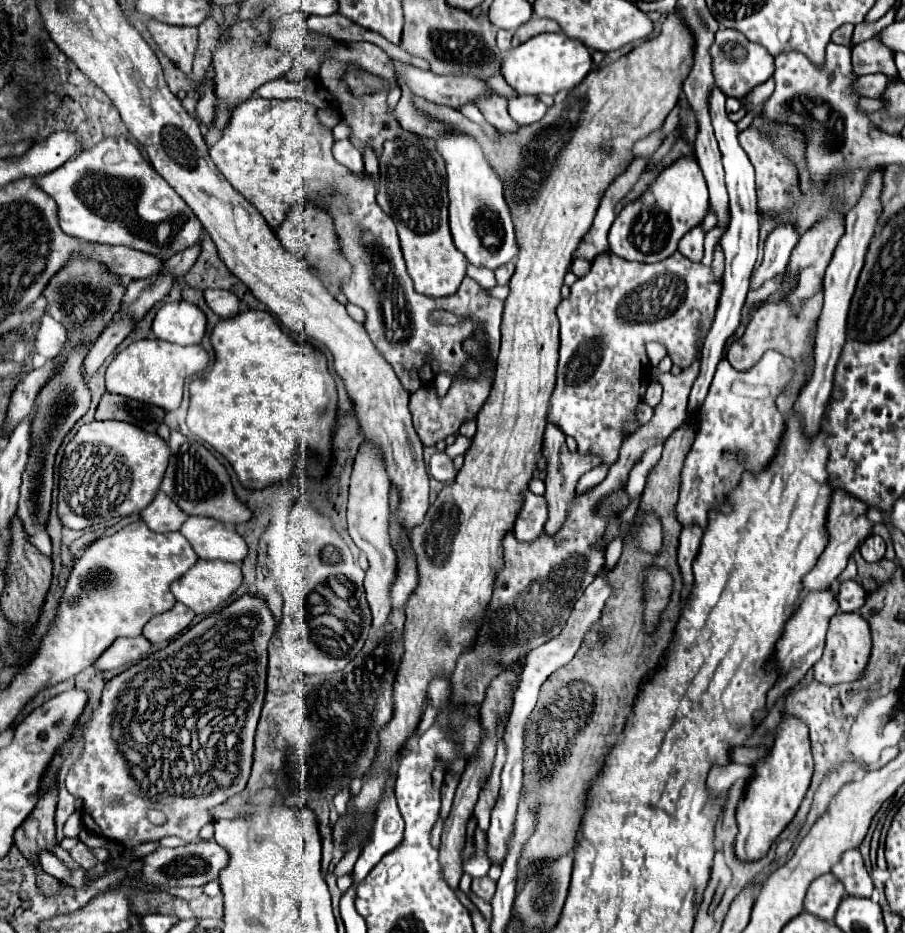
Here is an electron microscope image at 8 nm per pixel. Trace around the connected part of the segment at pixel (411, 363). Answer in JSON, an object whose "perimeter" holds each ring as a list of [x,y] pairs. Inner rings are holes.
{"perimeter":[[[248,99],[232,111],[228,127],[210,147],[210,157],[228,183],[262,213],[272,229],[282,223],[290,205],[302,203],[304,199],[316,201],[334,217],[342,251],[354,267],[342,291],[350,303],[366,311],[364,327],[372,343],[408,391],[432,385],[440,371],[448,371],[456,379],[458,371],[466,367],[466,373],[474,377],[480,369],[462,349],[462,341],[480,323],[486,323],[488,353],[496,359],[504,301],[488,297],[470,277],[464,277],[460,289],[450,297],[430,299],[414,291],[402,259],[396,225],[376,203],[376,189],[370,175],[358,179],[336,163],[332,157],[332,131],[318,123],[314,105],[300,99]],[[434,311],[466,315],[470,321],[462,323],[462,327],[432,323],[430,317]]]}

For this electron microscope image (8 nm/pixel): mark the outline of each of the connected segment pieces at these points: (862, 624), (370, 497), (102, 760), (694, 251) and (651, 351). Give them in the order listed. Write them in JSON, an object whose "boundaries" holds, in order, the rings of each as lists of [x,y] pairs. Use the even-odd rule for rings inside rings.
{"boundaries":[[[[836,613],[830,619],[830,627],[828,627],[828,635],[826,635],[826,647],[824,647],[824,655],[820,659],[818,665],[812,667],[814,671],[814,679],[826,685],[834,685],[834,683],[846,683],[846,681],[856,681],[870,657],[870,629],[868,629],[868,621],[858,617],[858,613]]],[[[360,445],[360,451],[354,461],[352,481],[350,481],[350,501],[348,501],[348,533],[352,541],[362,549],[370,561],[370,569],[366,571],[364,589],[366,599],[372,611],[372,627],[382,627],[390,615],[390,585],[396,577],[394,565],[396,555],[390,547],[388,539],[388,489],[390,479],[386,477],[386,465],[382,465],[382,457],[378,457],[378,449],[374,445]]],[[[244,595],[238,601],[230,603],[228,607],[224,607],[218,613],[212,613],[210,617],[202,619],[200,623],[196,623],[194,627],[190,627],[186,633],[182,633],[178,639],[174,639],[168,647],[152,653],[150,657],[142,659],[140,663],[132,665],[130,669],[126,669],[122,675],[116,675],[112,681],[108,681],[108,685],[104,687],[102,693],[102,701],[98,705],[98,709],[92,713],[92,721],[88,727],[84,727],[84,751],[82,757],[72,765],[68,777],[66,777],[66,789],[82,799],[84,809],[82,809],[82,823],[86,829],[90,829],[92,833],[112,839],[116,843],[122,843],[124,847],[134,847],[152,839],[162,839],[168,835],[176,835],[176,833],[198,833],[208,821],[212,821],[212,817],[208,815],[208,811],[220,803],[224,803],[230,795],[236,795],[244,789],[248,775],[250,775],[250,767],[252,767],[252,751],[254,751],[254,731],[256,731],[256,723],[260,717],[260,709],[264,703],[264,693],[266,693],[266,663],[268,663],[268,641],[274,629],[274,619],[266,607],[266,603],[260,597],[250,597]],[[112,799],[120,799],[122,805],[112,805]],[[148,809],[160,809],[168,821],[164,825],[152,825],[146,819],[146,811]]],[[[696,225],[694,229],[690,229],[690,233],[686,233],[686,237],[680,241],[678,251],[692,259],[692,261],[700,261],[704,255],[704,231],[702,225]]],[[[646,343],[646,353],[648,353],[652,367],[656,367],[662,357],[666,357],[666,349],[660,343]]]]}

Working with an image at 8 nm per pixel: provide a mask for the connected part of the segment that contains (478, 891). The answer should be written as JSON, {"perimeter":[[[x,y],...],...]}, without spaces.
{"perimeter":[[[488,875],[480,877],[480,879],[472,879],[472,893],[478,895],[480,899],[484,899],[486,903],[490,903],[496,893],[496,883]]]}

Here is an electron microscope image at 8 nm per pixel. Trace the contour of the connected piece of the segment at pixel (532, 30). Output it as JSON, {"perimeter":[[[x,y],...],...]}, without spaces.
{"perimeter":[[[532,17],[528,23],[524,23],[512,37],[512,47],[522,45],[524,41],[540,35],[540,33],[560,33],[560,25],[554,19],[544,19],[544,17]]]}

